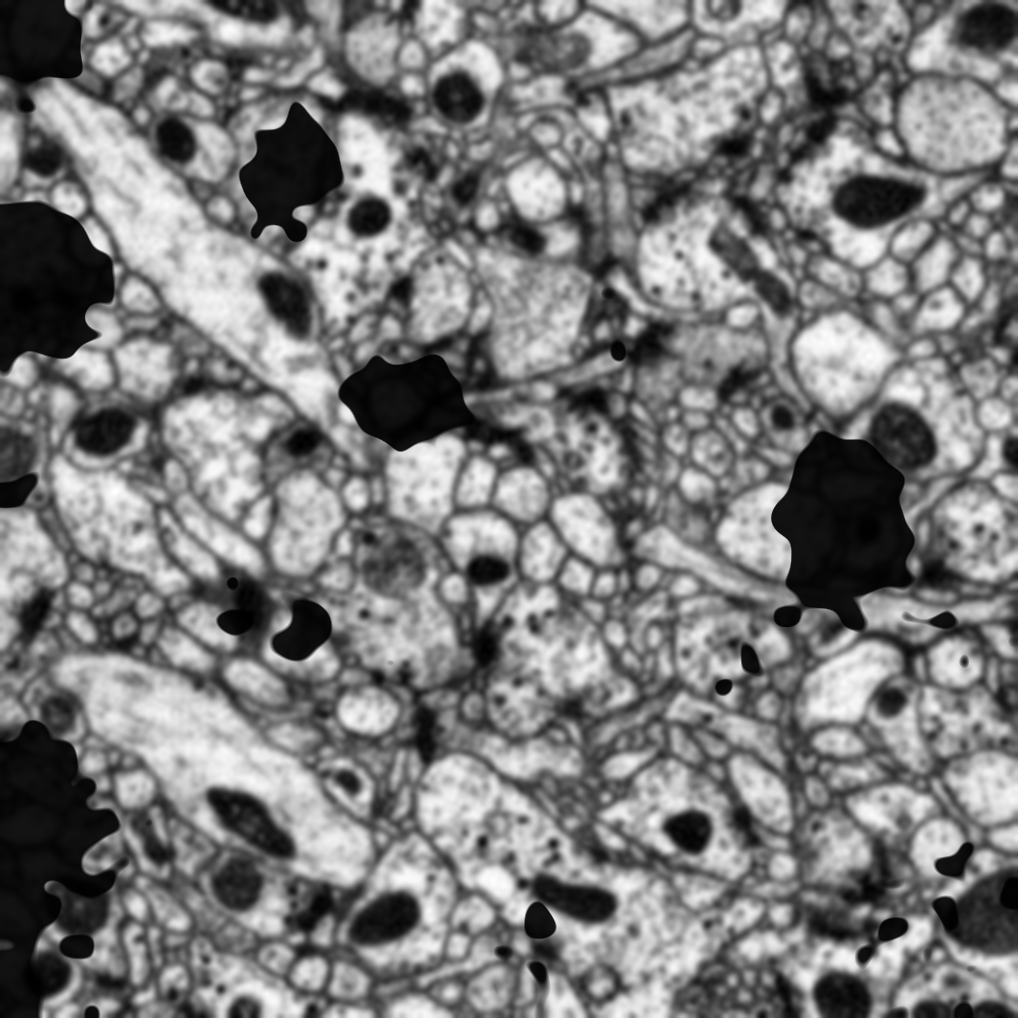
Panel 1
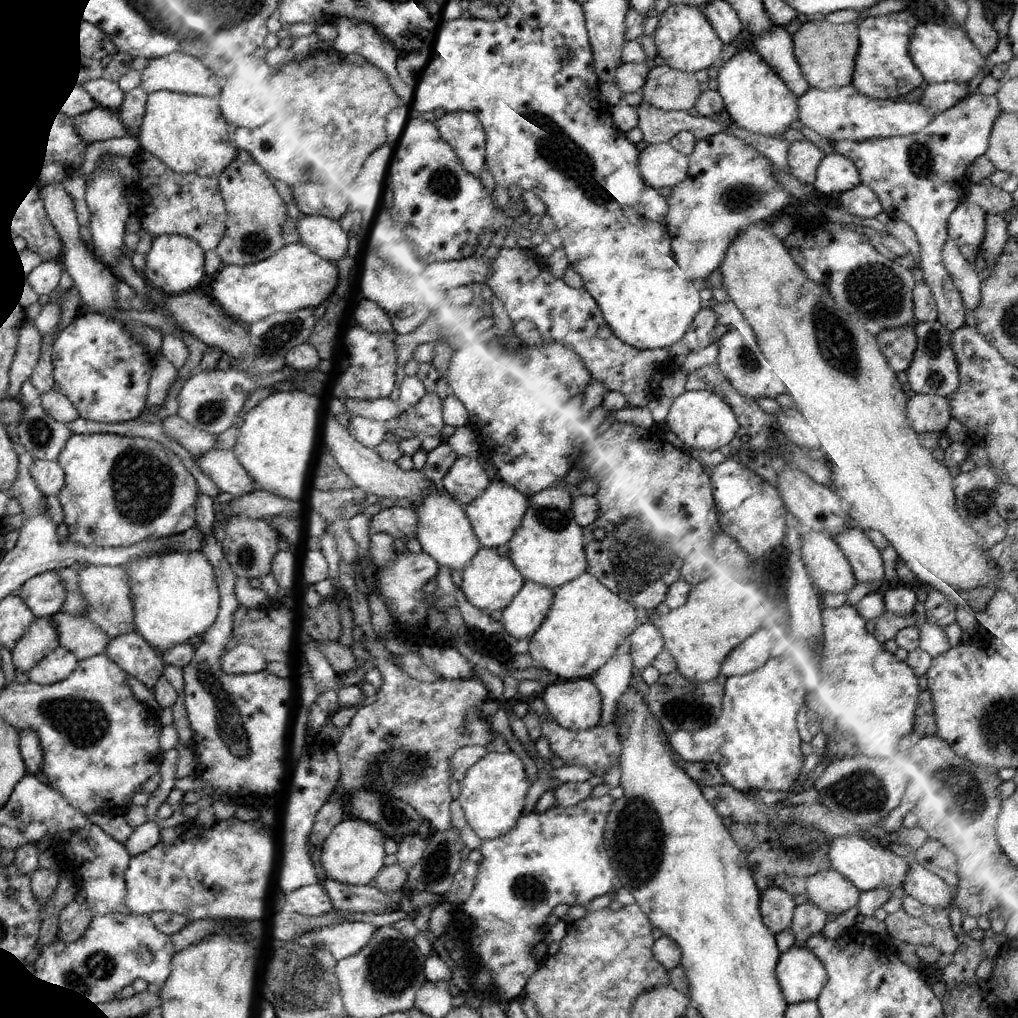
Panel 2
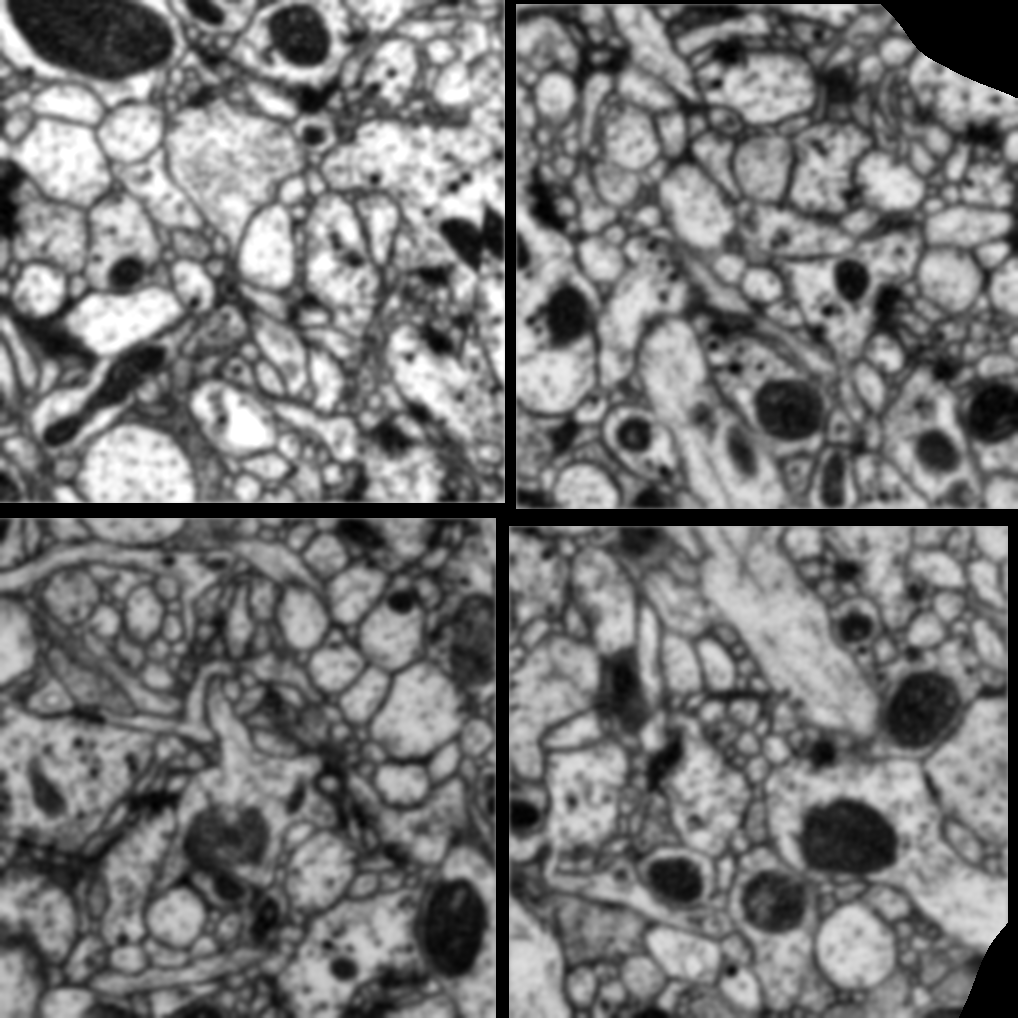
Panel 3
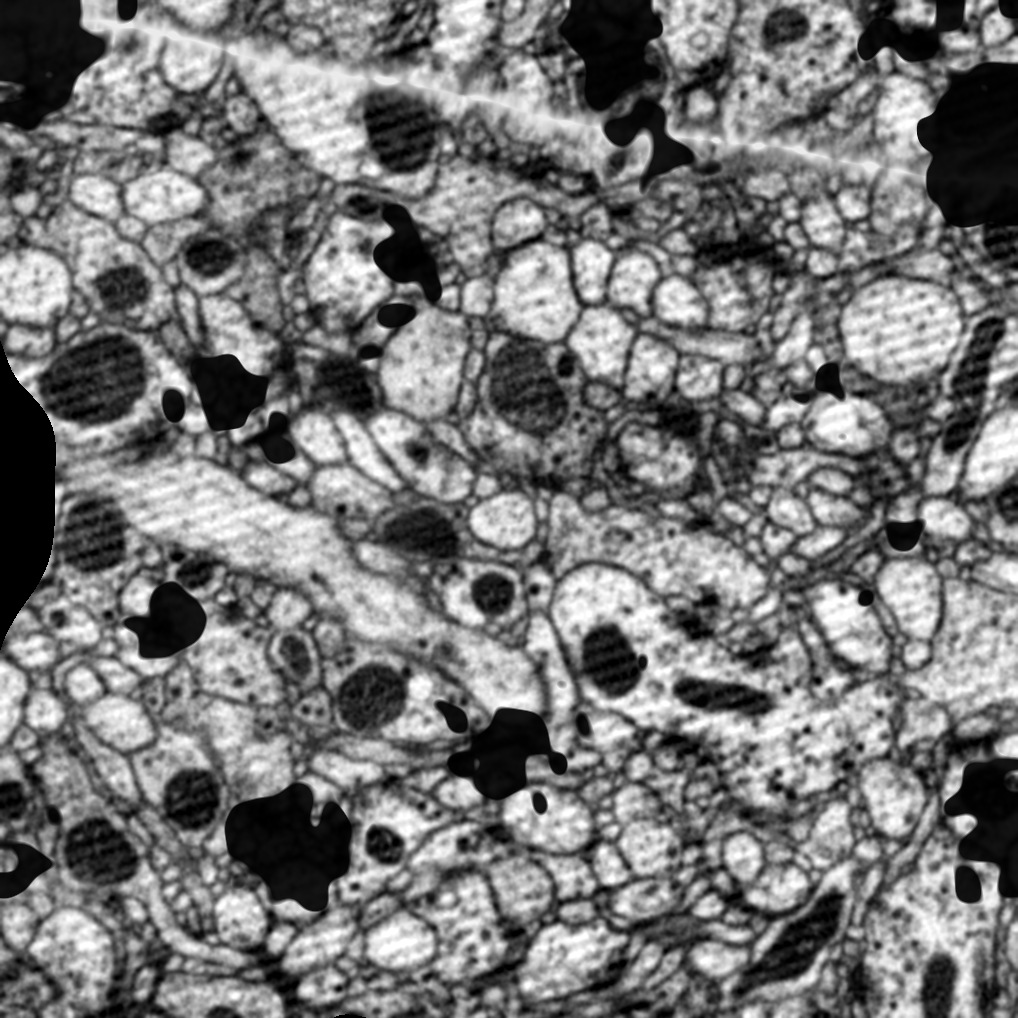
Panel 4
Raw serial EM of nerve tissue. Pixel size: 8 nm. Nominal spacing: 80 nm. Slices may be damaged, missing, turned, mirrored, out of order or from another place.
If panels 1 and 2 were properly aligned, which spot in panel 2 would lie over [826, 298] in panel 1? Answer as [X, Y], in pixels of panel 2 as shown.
[156, 645]

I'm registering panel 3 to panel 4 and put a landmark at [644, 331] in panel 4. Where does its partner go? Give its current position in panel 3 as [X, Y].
[350, 624]

